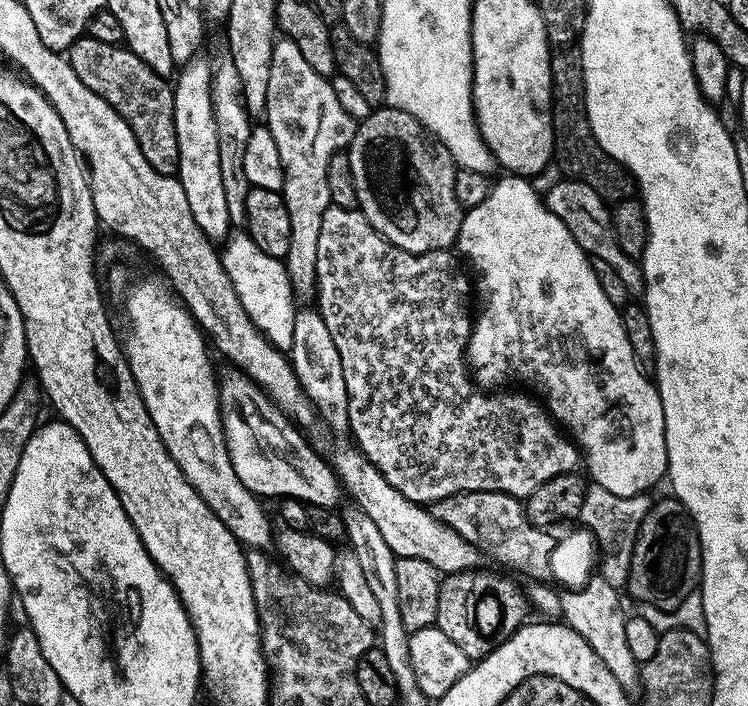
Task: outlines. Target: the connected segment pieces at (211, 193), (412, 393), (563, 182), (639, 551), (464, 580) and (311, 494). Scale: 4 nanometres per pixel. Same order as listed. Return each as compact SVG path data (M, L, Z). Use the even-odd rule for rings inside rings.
M204 58L191 60L179 69L174 80L174 130L178 138L178 179L186 190L186 202L190 202L190 214L205 236L220 242L230 231L228 203L222 191L222 170L218 167L218 126L214 124L212 109L213 65Z
M329 206L326 214L322 214L322 234L318 238L318 260L316 262L316 290L318 293L318 311L330 335L334 340L335 346L338 348L339 357L342 358L342 371L346 378L346 394L349 396L348 410L349 410L349 424L350 432L356 435L355 443L358 445L364 457L374 465L380 473L386 478L386 482L390 482L390 486L394 486L394 490L398 490L406 498L410 498L415 504L423 504L431 506L437 500L442 498L450 498L459 492L501 492L502 494L510 494L511 496L519 496L527 498L534 490L538 490L538 486L542 486L542 482L550 482L550 478L554 478L558 474L566 474L567 472L577 471L578 465L581 463L582 457L573 441L558 427L557 421L553 420L548 409L544 407L543 403L537 402L531 395L523 396L520 392L504 392L508 390L496 390L489 394L487 391L481 390L475 379L470 375L470 369L466 363L465 356L468 350L468 339L472 333L472 325L474 323L474 308L472 312L472 288L468 285L469 273L463 272L460 269L461 261L455 255L452 257L451 251L445 250L443 252L407 252L398 246L394 246L387 238L381 236L379 232L374 230L374 226L364 217L356 208L342 209Z
M560 178L560 181L548 193L546 191L543 193L542 199L552 213L558 218L562 218L566 230L570 230L570 234L574 234L574 238L583 252L588 253L593 261L601 260L606 262L606 266L614 266L618 278L622 278L629 293L643 293L644 273L641 265L633 257L627 256L622 250L622 246L618 246L612 229L611 211L606 207L606 201L598 193L577 180Z
M667 498L668 500L657 499L653 503L652 508L646 514L646 518L642 522L642 526L638 530L638 538L634 542L634 558L630 562L630 578L626 585L626 592L629 592L636 600L641 600L642 603L648 604L649 609L661 608L667 612L677 608L691 592L697 591L700 587L700 567L702 566L702 554L700 553L700 535L696 533L696 523L692 521L692 516L686 510L686 506L682 506L682 502L675 498Z
M469 570L466 572L454 572L445 575L440 581L438 590L438 618L435 627L455 642L462 650L462 654L468 656L469 661L483 660L498 647L503 640L508 640L529 619L530 601L523 587L519 588L512 580L504 576L495 576L492 572L480 572L481 570Z
M239 370L221 371L218 376L220 385L220 421L224 424L224 437L234 466L234 474L255 496L267 498L287 498L300 500L309 506L322 506L335 509L342 496L342 486L335 469L327 459L324 460L308 445L303 431L254 383L252 379Z

